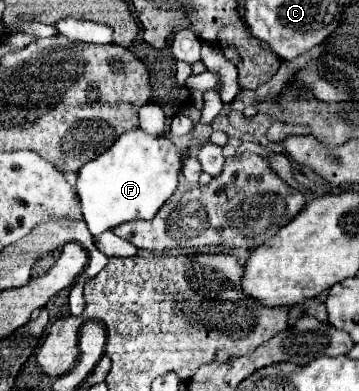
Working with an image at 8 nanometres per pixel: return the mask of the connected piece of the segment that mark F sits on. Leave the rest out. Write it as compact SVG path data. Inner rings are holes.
M142 129L124 133L106 153L86 163L78 171L78 197L82 201L84 221L92 235L100 235L124 221L152 219L154 213L170 199L178 187L178 173L182 167L182 157L168 135L148 135ZM90 175L112 177L108 181L90 183Z

